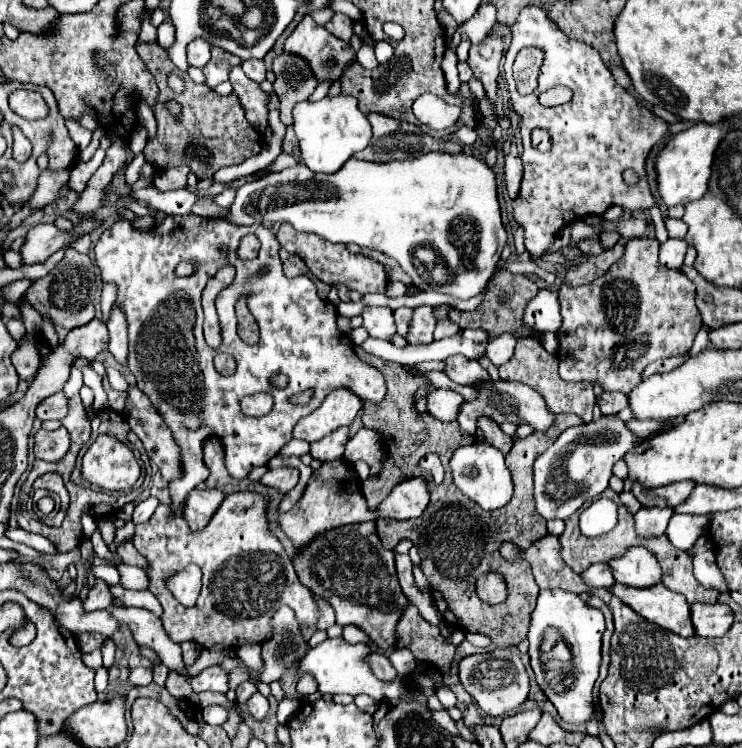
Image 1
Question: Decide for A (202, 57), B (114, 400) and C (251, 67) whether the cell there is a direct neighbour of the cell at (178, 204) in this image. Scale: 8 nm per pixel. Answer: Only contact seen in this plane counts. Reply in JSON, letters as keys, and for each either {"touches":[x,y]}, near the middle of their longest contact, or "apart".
{"A":"apart","B":"apart","C":"apart"}

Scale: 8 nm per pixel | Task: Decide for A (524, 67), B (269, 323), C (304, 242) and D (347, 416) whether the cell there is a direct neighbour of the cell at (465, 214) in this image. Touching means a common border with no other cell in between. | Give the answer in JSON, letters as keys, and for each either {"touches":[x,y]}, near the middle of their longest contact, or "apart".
{"A":"apart","B":{"touches":[245,226]},"C":{"touches":[312,233]},"D":"apart"}

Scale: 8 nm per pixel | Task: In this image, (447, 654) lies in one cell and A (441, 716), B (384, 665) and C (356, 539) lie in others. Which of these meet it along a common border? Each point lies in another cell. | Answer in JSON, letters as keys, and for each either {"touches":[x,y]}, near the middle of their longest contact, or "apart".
{"A":"apart","B":"apart","C":{"touches":[397,623]}}

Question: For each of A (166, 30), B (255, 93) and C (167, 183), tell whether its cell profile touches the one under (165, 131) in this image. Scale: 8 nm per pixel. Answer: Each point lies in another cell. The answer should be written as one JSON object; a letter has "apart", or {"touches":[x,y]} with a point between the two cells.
{"A":{"touches":[161,47]},"B":{"touches":[245,115]},"C":{"touches":[175,166]}}

